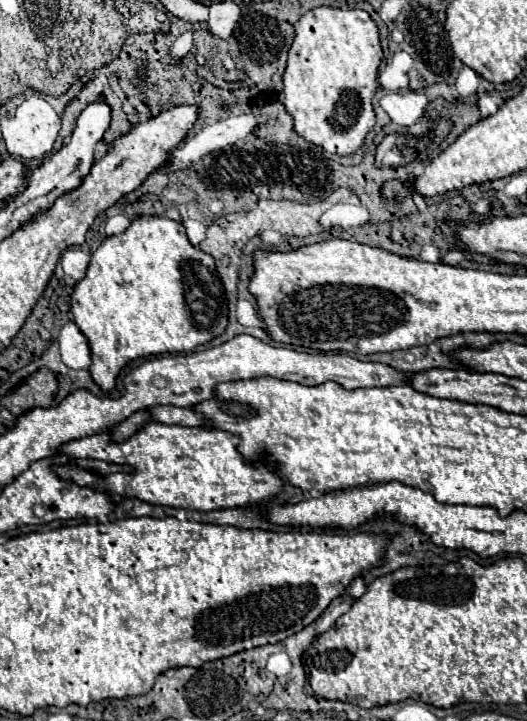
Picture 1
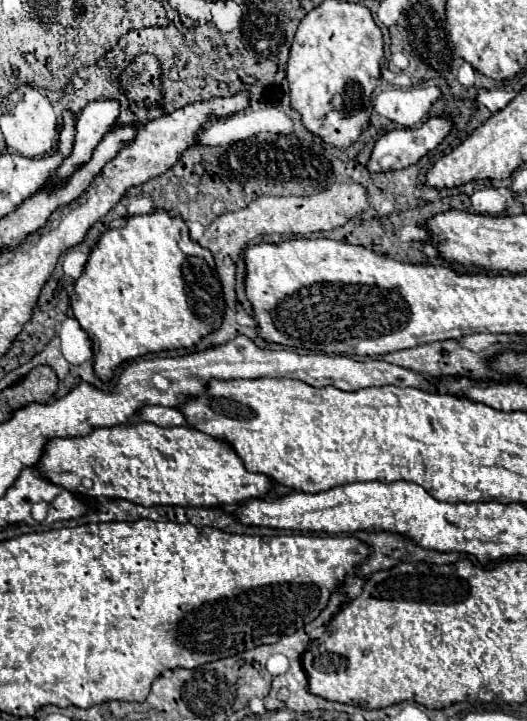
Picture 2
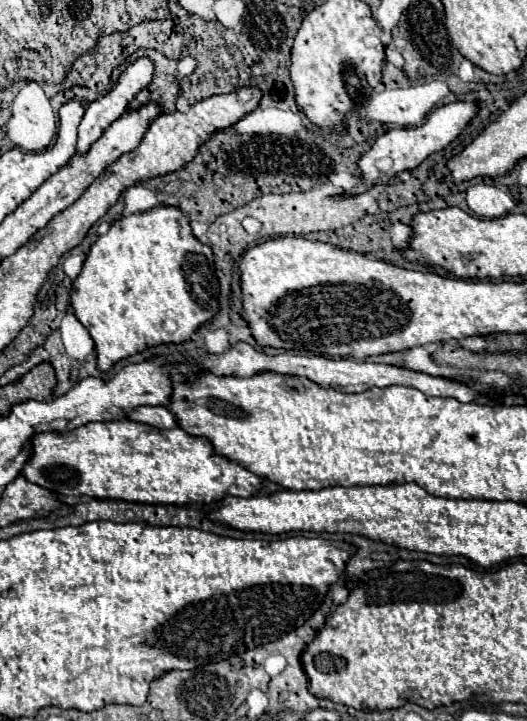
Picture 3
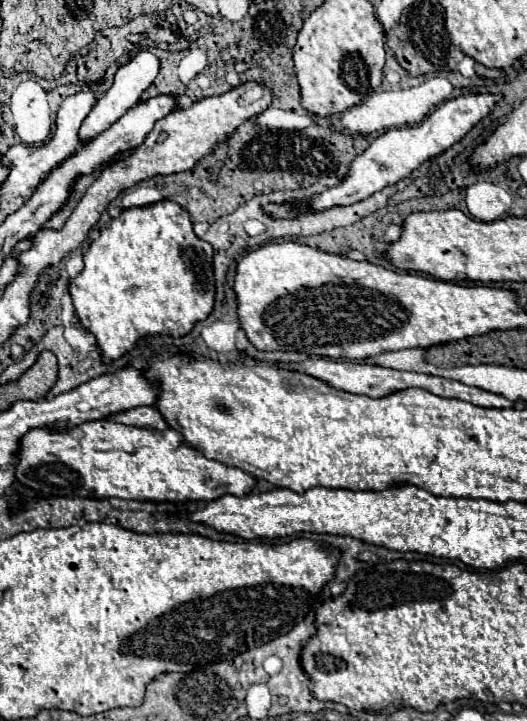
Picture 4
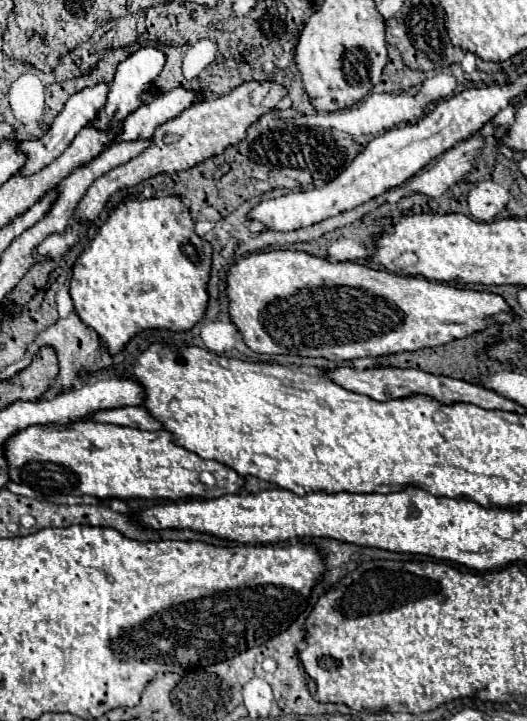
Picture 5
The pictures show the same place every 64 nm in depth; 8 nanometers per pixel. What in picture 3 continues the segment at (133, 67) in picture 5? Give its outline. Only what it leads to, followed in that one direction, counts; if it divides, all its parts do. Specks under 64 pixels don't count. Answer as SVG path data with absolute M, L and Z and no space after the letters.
M142 56L142 58L138 58L136 62L132 62L132 64L120 74L118 84L112 86L112 90L110 90L104 98L98 98L96 102L90 102L88 108L86 108L86 112L84 112L82 122L80 122L80 126L78 126L78 152L86 152L86 150L90 148L90 144L96 142L96 140L102 136L102 132L104 132L114 120L118 120L118 118L126 112L128 104L136 98L136 94L138 94L142 88L146 88L146 86L152 82L152 78L154 78L154 62L152 62L148 56Z

